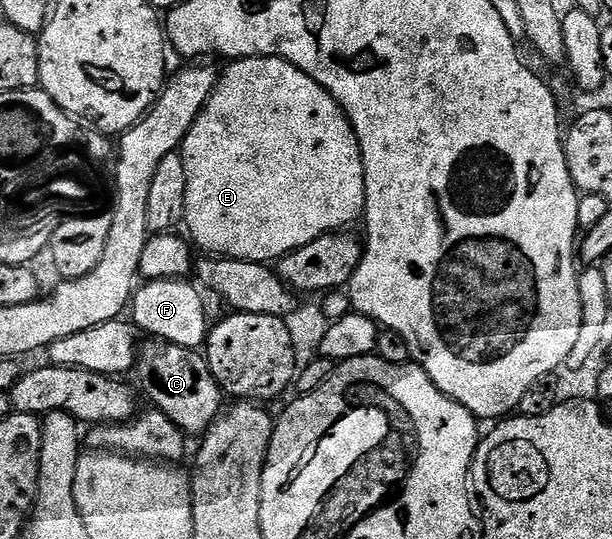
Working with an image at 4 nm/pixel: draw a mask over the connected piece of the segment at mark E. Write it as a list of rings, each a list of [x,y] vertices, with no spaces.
[[[238,59],[230,62],[226,71],[220,72],[217,87],[205,102],[205,108],[199,113],[195,125],[185,134],[179,148],[183,157],[183,169],[187,169],[187,205],[185,206],[184,226],[189,227],[188,238],[205,253],[213,257],[230,259],[246,259],[252,263],[268,264],[280,260],[281,256],[299,250],[303,245],[315,241],[321,235],[348,228],[362,218],[365,209],[365,178],[363,177],[363,161],[359,141],[345,116],[345,110],[333,100],[333,95],[326,87],[321,87],[310,75],[303,73],[293,63],[285,59]]]

